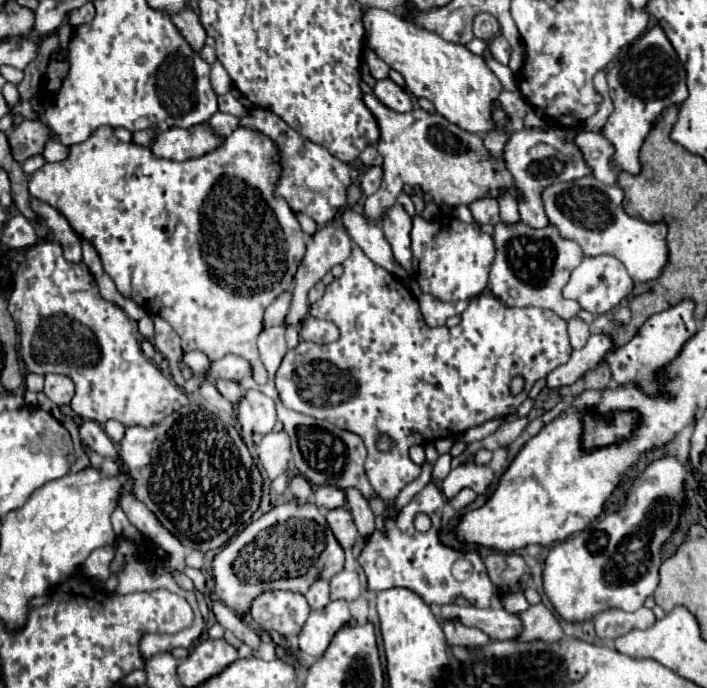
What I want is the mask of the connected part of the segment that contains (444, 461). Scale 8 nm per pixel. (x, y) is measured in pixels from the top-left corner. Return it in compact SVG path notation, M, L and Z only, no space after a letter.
M447 453L447 455L441 455L439 459L437 459L437 463L433 465L433 479L439 479L439 481L443 481L443 477L447 477L447 473L449 473L449 467L451 465L451 455Z

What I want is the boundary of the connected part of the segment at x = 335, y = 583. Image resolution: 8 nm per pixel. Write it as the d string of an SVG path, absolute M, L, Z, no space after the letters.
M341 571L337 573L331 581L331 599L345 599L345 601L353 601L361 595L361 583L359 583L359 575L357 571Z

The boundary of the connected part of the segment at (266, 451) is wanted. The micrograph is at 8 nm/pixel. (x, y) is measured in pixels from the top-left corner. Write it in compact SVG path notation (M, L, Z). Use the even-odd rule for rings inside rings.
M269 433L261 439L257 445L257 455L259 461L269 477L269 481L275 481L281 473L287 471L289 459L291 459L291 449L289 449L289 437L287 433Z

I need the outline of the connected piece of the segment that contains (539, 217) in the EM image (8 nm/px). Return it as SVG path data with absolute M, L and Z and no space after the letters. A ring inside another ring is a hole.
M523 129L511 135L511 139L505 145L503 157L507 161L507 169L513 173L515 183L523 191L523 199L519 199L519 213L521 221L529 225L531 229L543 229L549 225L543 205L539 201L539 193L543 187L557 183L557 181L573 181L585 175L591 175L591 167L585 163L581 149L575 145L575 141L567 141L567 129Z

